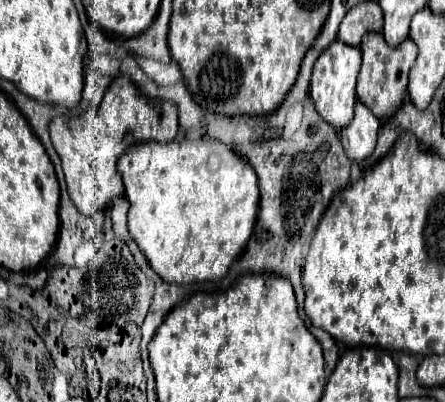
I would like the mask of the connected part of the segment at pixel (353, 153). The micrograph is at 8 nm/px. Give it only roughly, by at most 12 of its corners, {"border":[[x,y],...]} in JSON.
{"border":[[362,102],[340,130],[350,160],[362,162],[376,146],[380,120]]}

